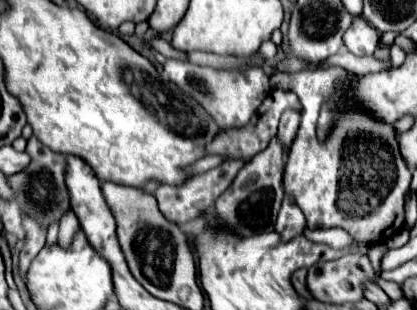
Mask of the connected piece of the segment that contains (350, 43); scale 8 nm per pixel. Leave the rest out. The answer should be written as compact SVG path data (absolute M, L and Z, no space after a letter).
M355 18L351 28L345 32L343 42L355 56L371 56L379 44L379 32L363 18Z

